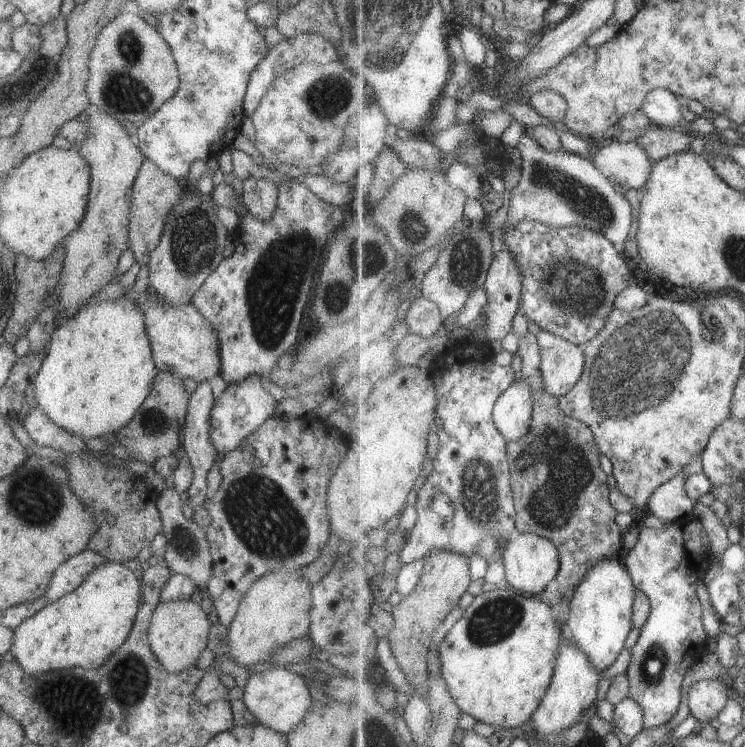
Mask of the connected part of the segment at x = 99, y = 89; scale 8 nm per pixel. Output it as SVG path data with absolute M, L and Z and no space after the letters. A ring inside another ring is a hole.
M137 13L115 15L101 30L88 54L84 91L88 104L120 123L140 125L179 88L171 49L158 30Z

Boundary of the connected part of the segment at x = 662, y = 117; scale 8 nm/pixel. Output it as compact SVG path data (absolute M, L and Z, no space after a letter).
M656 88L647 95L642 111L653 124L677 128L684 122L681 97L667 89Z

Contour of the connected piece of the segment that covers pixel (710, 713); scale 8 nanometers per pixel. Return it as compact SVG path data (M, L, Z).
M719 678L703 679L690 688L687 693L688 704L691 714L697 718L699 724L718 718L729 700L727 687L727 680Z

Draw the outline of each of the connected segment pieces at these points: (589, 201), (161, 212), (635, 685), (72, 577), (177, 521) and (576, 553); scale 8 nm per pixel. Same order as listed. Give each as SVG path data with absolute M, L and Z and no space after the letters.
M525 130L517 147L524 156L524 167L519 184L510 189L506 222L492 231L492 245L496 253L506 248L506 237L510 225L515 227L525 221L539 221L550 227L585 227L604 234L618 247L627 240L629 230L631 230L631 212L633 212L631 202L625 198L622 190L619 190L613 182L596 169L594 162L588 156L580 157L578 153L564 150L549 152L531 136L529 130Z
M143 156L137 176L131 187L130 213L128 220L128 248L137 264L146 264L148 256L159 242L168 212L184 192L184 183L166 175L147 157Z
M693 516L689 522L681 524L679 521L672 521L662 529L643 526L638 543L623 556L637 590L644 592L651 603L649 618L640 629L637 642L631 647L633 660L626 672L630 680L630 697L643 705L645 729L664 725L679 712L686 674L699 654L707 650L709 636L706 631L705 604L697 596L697 582L710 568L709 544L709 534Z
M87 548L83 549L55 568L43 596L48 598L48 602L52 602L56 598L70 593L83 584L86 576L94 568L104 565L106 562L100 554Z
M164 488L156 494L156 509L162 524L161 534L165 537L164 559L171 574L177 573L189 577L197 588L208 586L212 576L212 560L206 539L206 529L200 527L194 520L187 520L181 512L182 500L175 489Z
M527 332L518 339L517 353L522 360L522 379L530 382L534 398L534 413L529 432L518 441L508 442L508 456L514 485L517 534L533 533L549 539L558 546L561 558L560 569L555 580L558 583L561 602L556 610L569 612L575 589L586 578L592 568L605 559L621 556L624 531L615 522L618 510L612 504L607 474L601 468L601 450L592 428L583 421L568 417L560 407L560 399L553 396L543 382L541 372L542 354L538 335Z

